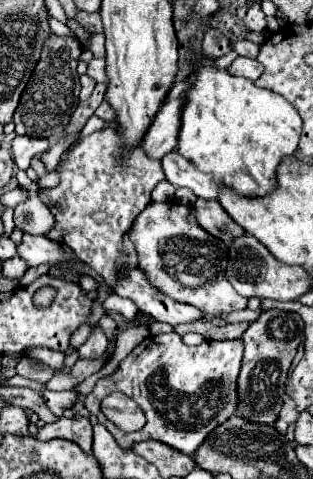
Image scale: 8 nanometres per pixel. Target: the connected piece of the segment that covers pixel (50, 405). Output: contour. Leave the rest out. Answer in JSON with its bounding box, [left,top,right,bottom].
[43,391,77,417]

